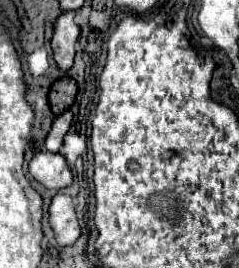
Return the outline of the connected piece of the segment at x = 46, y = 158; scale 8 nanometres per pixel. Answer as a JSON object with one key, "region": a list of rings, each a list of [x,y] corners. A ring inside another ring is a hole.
{"region":[[[38,151],[28,165],[28,173],[46,189],[64,189],[72,183],[72,173],[60,153]]]}

